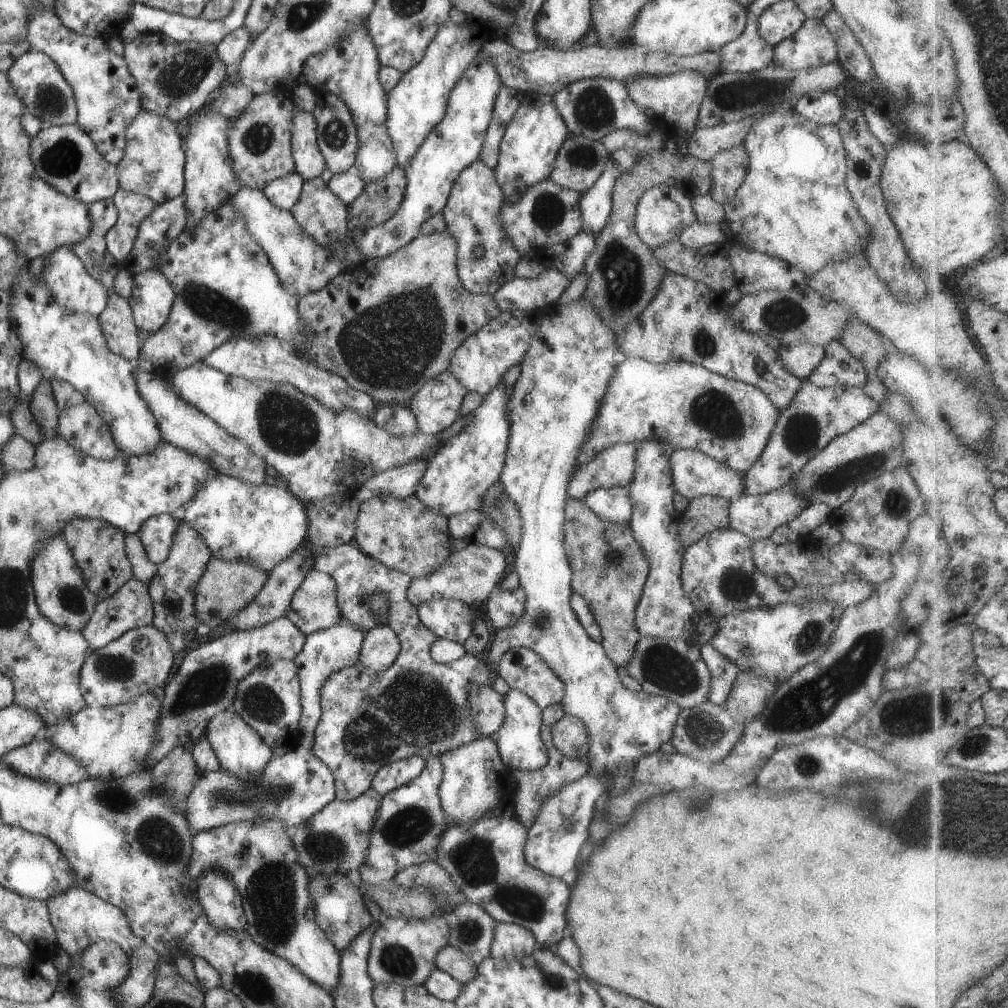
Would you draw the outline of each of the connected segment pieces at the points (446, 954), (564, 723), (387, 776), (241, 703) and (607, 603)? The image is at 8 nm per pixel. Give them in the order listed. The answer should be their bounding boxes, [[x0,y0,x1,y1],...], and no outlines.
[[437,944,478,986],[551,715,590,759],[371,755,426,795],[233,659,304,757],[563,499,649,673]]

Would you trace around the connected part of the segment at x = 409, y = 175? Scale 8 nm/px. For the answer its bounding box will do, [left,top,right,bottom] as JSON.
[352,48,502,260]

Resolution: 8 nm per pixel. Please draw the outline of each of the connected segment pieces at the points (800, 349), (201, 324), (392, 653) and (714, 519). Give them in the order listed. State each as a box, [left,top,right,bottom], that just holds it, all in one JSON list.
[[779,343,825,379],[135,203,309,379],[359,623,401,672],[679,495,730,548]]

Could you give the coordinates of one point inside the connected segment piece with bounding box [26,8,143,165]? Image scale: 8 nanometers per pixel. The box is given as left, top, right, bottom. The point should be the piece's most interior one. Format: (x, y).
(108, 100)

